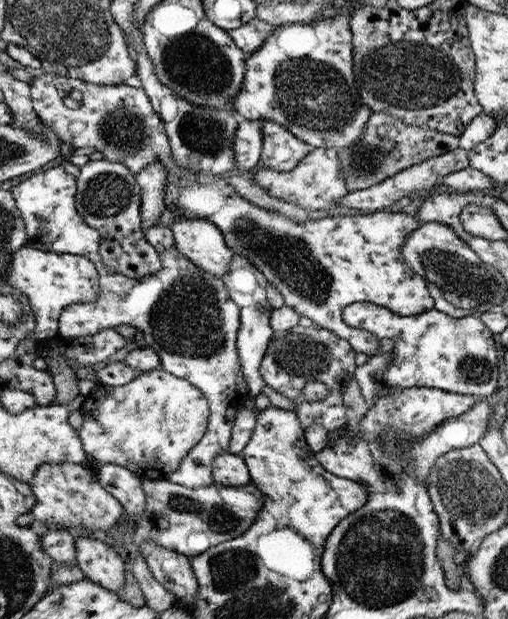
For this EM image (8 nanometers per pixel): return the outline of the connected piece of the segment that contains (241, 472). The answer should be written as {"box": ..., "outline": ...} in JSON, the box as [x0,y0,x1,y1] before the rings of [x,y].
{"box":[214,451,252,487],"outline":[[[227,451],[214,459],[214,481],[225,486],[241,487],[252,483],[252,479],[241,455]]]}

